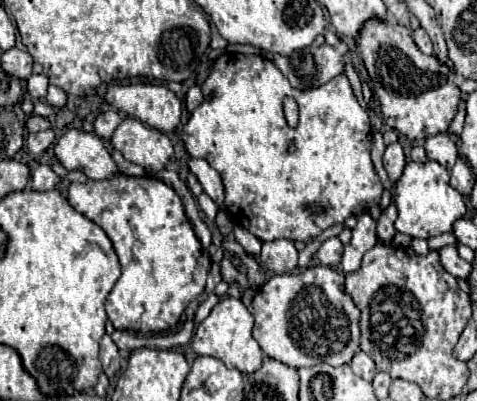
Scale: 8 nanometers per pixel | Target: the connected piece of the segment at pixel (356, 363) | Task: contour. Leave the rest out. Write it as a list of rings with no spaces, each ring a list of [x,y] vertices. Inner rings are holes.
[[[358,351],[358,353],[354,355],[354,359],[352,359],[350,365],[352,365],[354,373],[356,373],[358,377],[366,379],[366,381],[372,381],[374,375],[376,375],[376,365],[374,365],[374,361],[372,361],[364,351]]]

